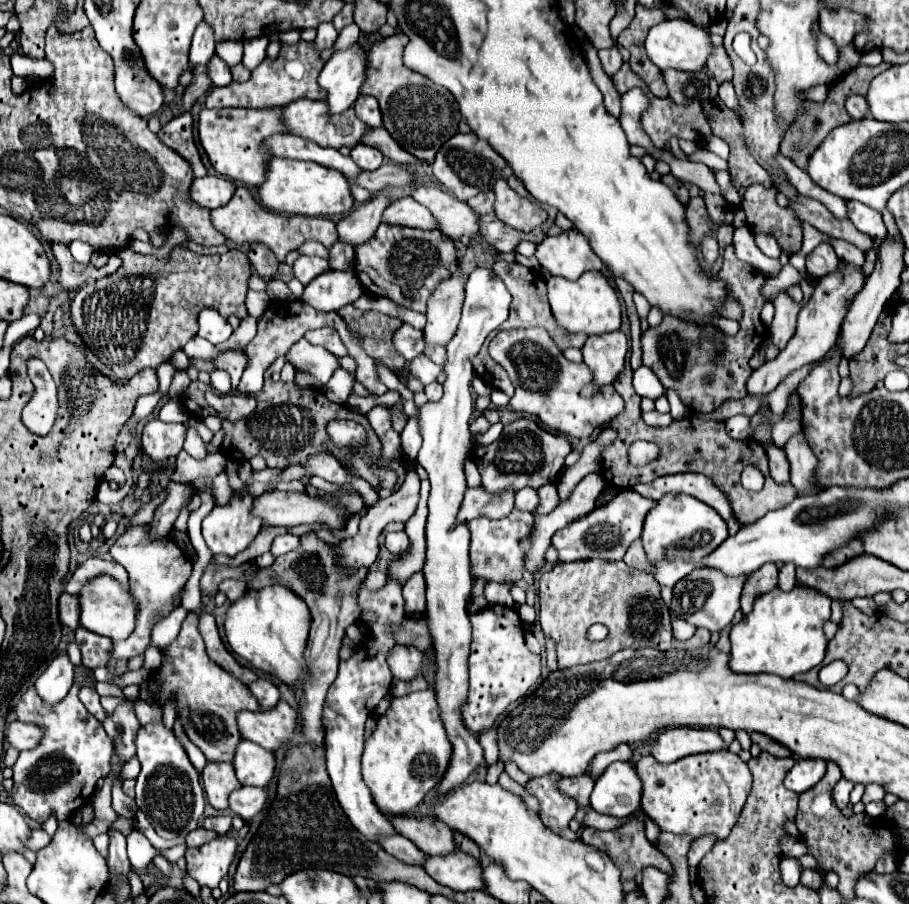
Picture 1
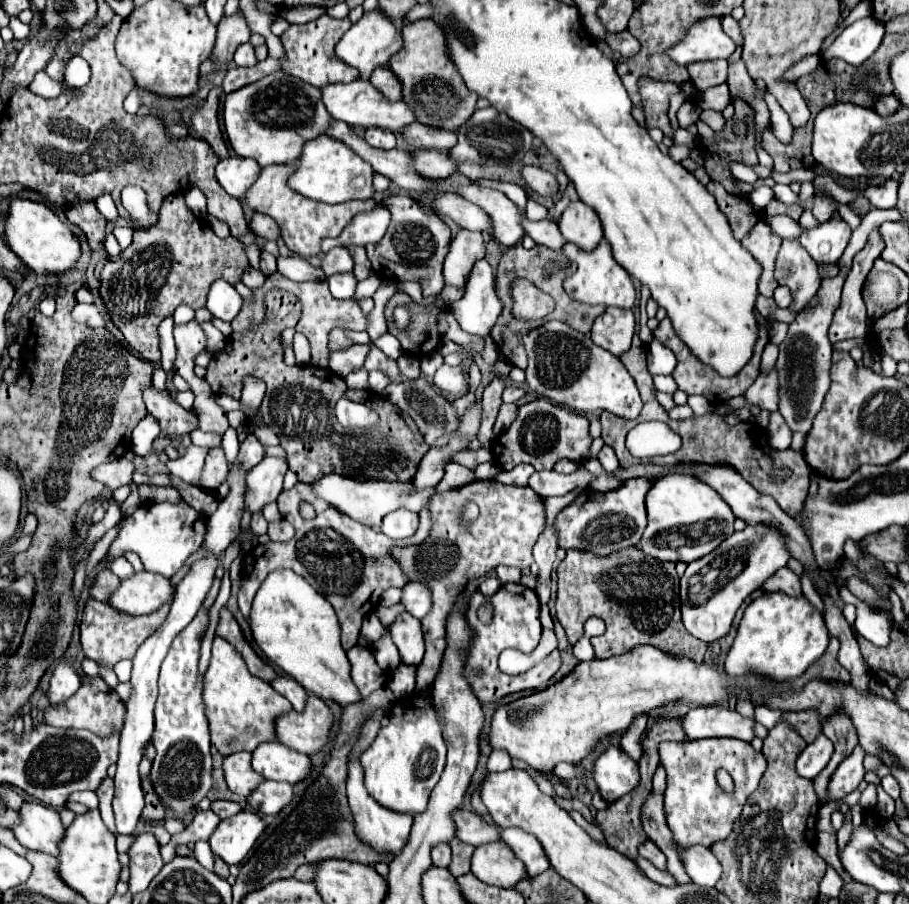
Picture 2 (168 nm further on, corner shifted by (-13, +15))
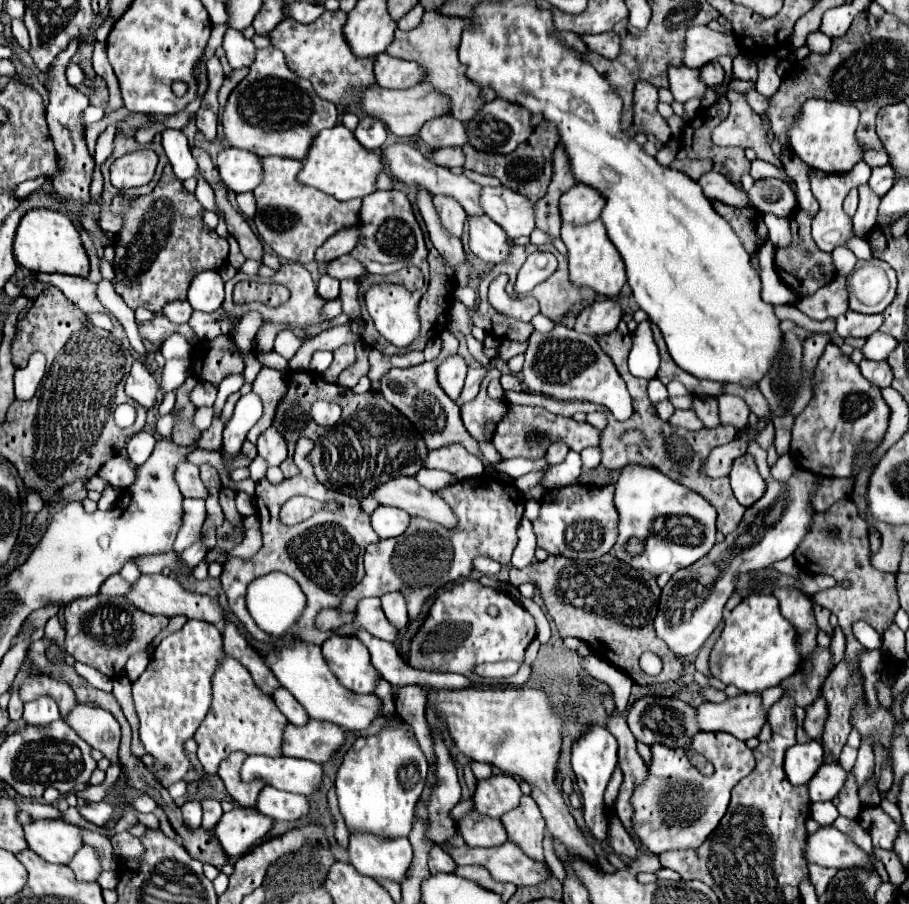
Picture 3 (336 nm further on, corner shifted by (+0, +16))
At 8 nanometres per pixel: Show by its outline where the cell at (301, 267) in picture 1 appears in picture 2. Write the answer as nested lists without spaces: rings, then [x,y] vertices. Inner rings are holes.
[[[331,249],[329,253],[323,255],[321,269],[327,277],[335,273],[351,273],[353,271],[353,259],[347,249]]]

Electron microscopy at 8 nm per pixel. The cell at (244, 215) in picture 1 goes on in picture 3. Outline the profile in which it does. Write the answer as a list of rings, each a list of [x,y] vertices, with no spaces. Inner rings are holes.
[[[264,158],[262,160],[264,176],[262,184],[254,188],[256,198],[256,228],[262,240],[284,260],[308,264],[314,260],[314,252],[322,246],[332,234],[340,228],[350,228],[360,222],[362,200],[340,202],[316,188],[304,186],[296,180],[296,174],[302,168],[300,160],[292,158]]]

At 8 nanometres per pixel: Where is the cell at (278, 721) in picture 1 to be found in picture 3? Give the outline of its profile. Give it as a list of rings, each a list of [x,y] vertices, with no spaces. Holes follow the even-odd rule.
[[[310,718],[306,726],[286,724],[282,754],[292,758],[306,758],[312,762],[326,762],[342,744],[344,732],[340,726]]]

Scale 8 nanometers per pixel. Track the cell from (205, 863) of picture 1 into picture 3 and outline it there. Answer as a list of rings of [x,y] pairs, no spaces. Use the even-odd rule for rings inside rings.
[[[236,806],[232,812],[226,812],[220,822],[216,824],[214,828],[214,836],[216,840],[220,842],[222,850],[226,852],[228,858],[232,856],[240,856],[240,854],[246,854],[258,840],[262,840],[268,830],[272,828],[272,818],[260,814],[256,808],[242,808],[242,806]]]

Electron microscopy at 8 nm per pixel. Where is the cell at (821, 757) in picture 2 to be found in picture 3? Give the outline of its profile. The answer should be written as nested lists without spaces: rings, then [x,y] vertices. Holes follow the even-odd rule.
[[[816,740],[796,744],[786,752],[784,772],[794,786],[808,784],[822,764],[822,746]]]

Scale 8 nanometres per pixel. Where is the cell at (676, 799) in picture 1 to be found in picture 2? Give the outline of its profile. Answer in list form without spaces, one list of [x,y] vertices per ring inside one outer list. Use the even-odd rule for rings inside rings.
[[[703,739],[703,741],[665,741],[659,747],[661,763],[667,771],[667,789],[665,789],[665,819],[673,833],[673,839],[679,847],[703,845],[711,847],[715,841],[723,841],[747,797],[757,789],[759,779],[767,769],[767,761],[763,753],[757,753],[747,741],[741,739]],[[723,767],[735,783],[735,789],[723,791],[717,785],[715,771]]]

